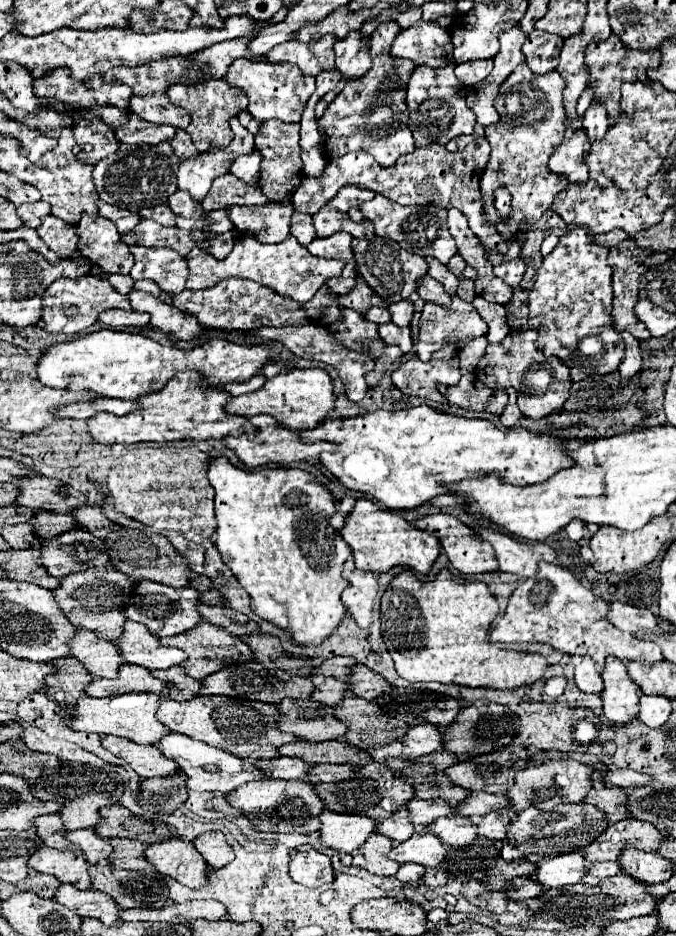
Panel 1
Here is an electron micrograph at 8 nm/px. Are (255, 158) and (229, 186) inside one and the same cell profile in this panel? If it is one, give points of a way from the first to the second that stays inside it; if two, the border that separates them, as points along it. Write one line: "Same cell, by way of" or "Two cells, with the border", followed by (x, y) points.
Two cells, with the border (230, 172), (235, 177), (238, 177), (238, 180), (247, 182), (248, 184), (255, 184), (259, 181)

